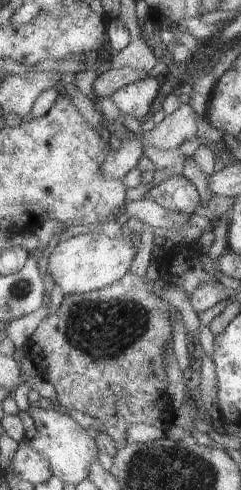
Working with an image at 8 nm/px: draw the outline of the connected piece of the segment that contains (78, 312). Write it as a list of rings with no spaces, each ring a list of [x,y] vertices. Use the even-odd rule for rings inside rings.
[[[194,243],[180,244],[177,249],[171,252],[171,255],[166,258],[167,261],[171,262],[174,260],[176,262],[175,270],[172,272],[172,274],[160,276],[156,281],[152,281],[145,280],[145,277],[141,277],[129,271],[125,273],[123,278],[112,282],[110,285],[107,285],[102,289],[92,290],[86,293],[71,293],[70,295],[67,294],[64,296],[59,309],[55,312],[55,314],[51,314],[42,320],[37,330],[28,338],[29,346],[26,346],[29,358],[39,371],[39,380],[50,382],[55,387],[60,409],[65,410],[66,408],[75,408],[75,410],[79,410],[79,412],[83,412],[83,414],[89,414],[89,416],[97,418],[97,420],[100,420],[101,424],[103,424],[103,428],[105,429],[103,432],[111,436],[119,447],[123,447],[126,444],[125,432],[133,425],[146,424],[152,427],[157,427],[165,432],[170,425],[173,424],[173,420],[175,418],[175,408],[173,407],[169,394],[167,394],[166,391],[167,375],[165,372],[165,365],[167,364],[167,360],[165,359],[164,354],[165,348],[167,348],[167,344],[169,344],[169,340],[172,340],[172,321],[181,319],[181,314],[177,308],[171,305],[171,303],[168,301],[165,301],[163,298],[157,296],[153,290],[155,290],[157,285],[165,286],[168,289],[180,288],[183,290],[183,292],[185,292],[187,298],[190,299],[191,293],[193,290],[195,290],[195,288],[197,288],[197,286],[201,286],[201,284],[204,282],[211,282],[211,284],[219,282],[213,273],[207,272],[203,267],[203,263],[201,262],[201,259],[199,259],[202,255],[203,254],[199,250],[198,246],[194,245]]]

